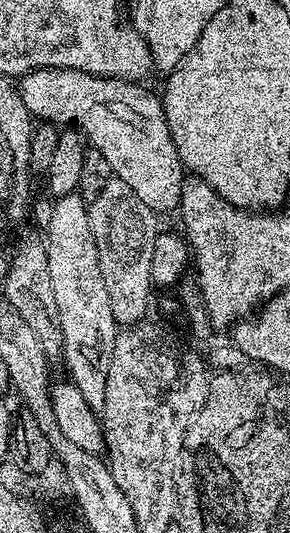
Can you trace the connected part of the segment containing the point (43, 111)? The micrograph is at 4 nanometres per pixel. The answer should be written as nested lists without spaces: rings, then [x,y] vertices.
[[[46,67],[44,70],[32,70],[19,79],[18,89],[22,104],[26,104],[33,119],[44,124],[71,124],[86,137],[92,146],[104,157],[106,165],[112,169],[115,177],[126,180],[130,188],[142,199],[146,208],[157,212],[175,211],[180,205],[184,188],[186,167],[178,156],[178,148],[170,136],[168,121],[164,115],[164,103],[156,98],[139,82],[123,82],[120,78],[99,78],[97,74],[87,74],[77,70]]]

